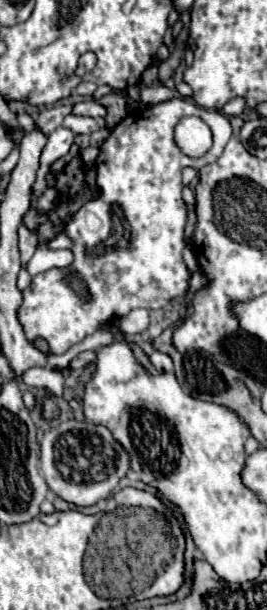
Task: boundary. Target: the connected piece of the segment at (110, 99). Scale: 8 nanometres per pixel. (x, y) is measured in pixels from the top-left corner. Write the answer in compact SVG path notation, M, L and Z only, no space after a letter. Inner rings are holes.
M107 93L105 97L99 99L99 103L103 103L107 107L107 127L113 129L115 125L121 123L121 119L127 115L127 101L129 101L129 95L127 93Z

